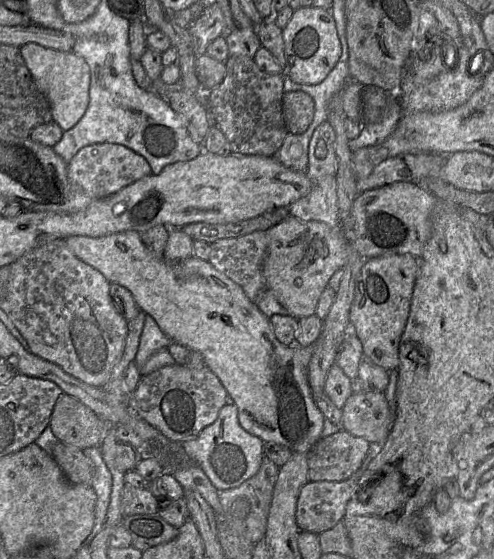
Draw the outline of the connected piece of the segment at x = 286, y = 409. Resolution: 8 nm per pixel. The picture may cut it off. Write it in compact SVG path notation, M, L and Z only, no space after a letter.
M134 230L109 234L102 237L69 236L65 238L68 249L81 261L89 264L101 272L110 283L116 283L127 288L141 311L151 315L161 331L171 339L172 343L180 344L191 352L202 355L205 365L219 378L238 408L238 420L241 427L248 433L255 435L264 442L272 442L287 446L293 453L307 453L322 438L325 417L316 406L312 390L308 381L308 366L313 353L312 346L286 346L279 342L272 329L269 317L265 316L258 306L249 300L242 287L216 270L209 261L190 256L177 262L168 262L164 257L159 257L150 251L140 240L140 233Z

